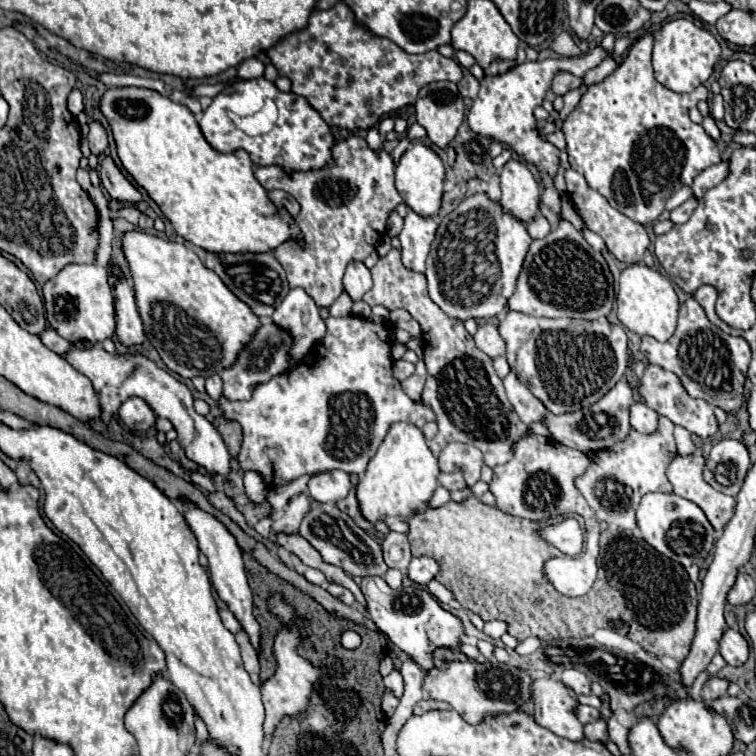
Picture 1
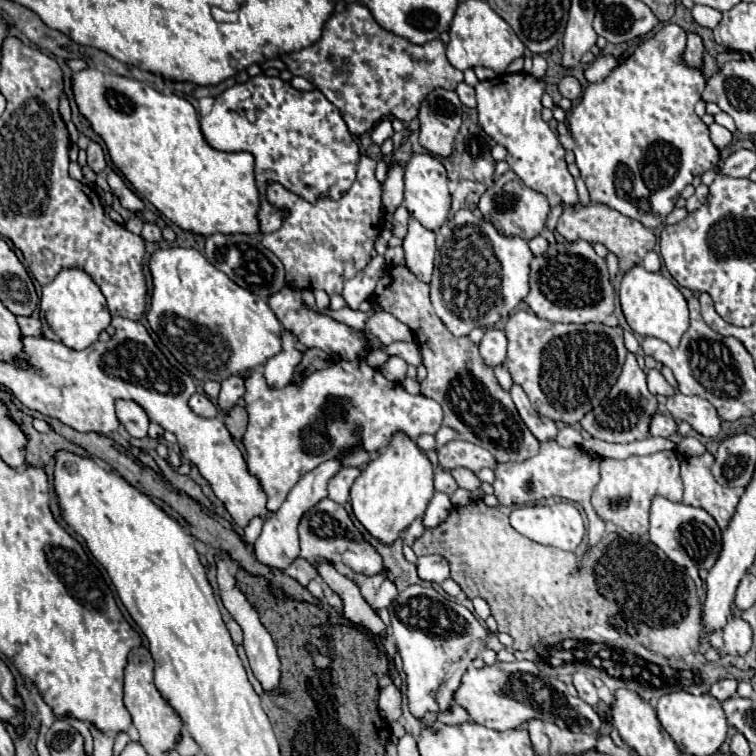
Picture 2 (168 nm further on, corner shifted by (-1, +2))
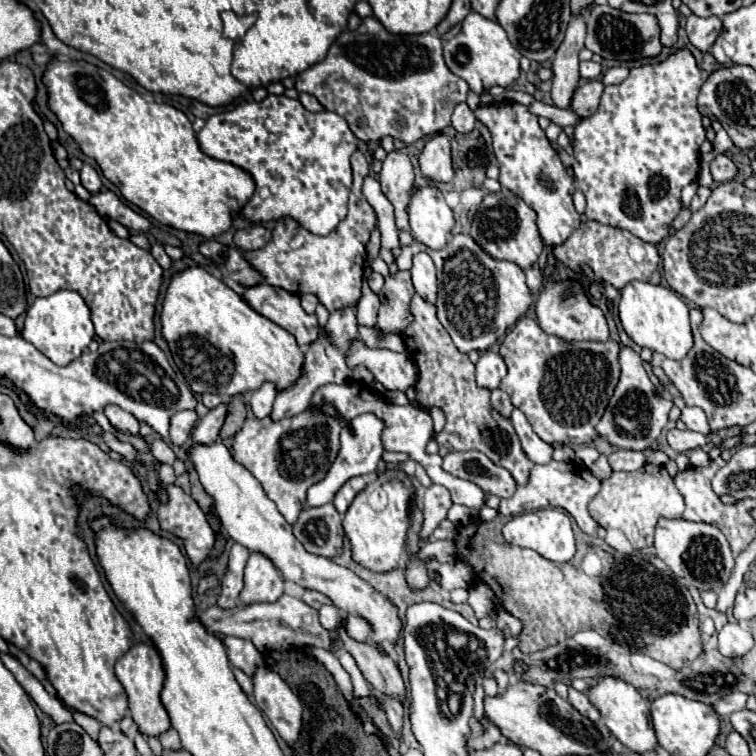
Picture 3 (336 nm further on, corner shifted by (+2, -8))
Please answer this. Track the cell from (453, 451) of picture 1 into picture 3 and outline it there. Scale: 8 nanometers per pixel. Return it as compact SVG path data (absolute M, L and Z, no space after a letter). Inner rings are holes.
M452 451L444 457L442 467L450 475L472 481L484 493L492 493L500 499L512 497L516 491L516 481L512 475L504 467L494 465L482 451Z

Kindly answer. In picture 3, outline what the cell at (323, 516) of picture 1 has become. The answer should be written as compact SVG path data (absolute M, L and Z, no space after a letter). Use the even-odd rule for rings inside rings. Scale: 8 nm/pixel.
M332 503L304 509L294 525L294 535L310 553L324 557L342 553L342 517Z

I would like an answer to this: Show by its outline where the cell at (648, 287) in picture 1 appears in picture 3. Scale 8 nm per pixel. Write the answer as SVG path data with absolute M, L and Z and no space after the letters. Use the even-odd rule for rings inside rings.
M632 281L620 291L620 295L620 321L634 343L670 359L684 359L684 355L688 355L694 343L688 321L688 305L678 297L676 291L662 285Z

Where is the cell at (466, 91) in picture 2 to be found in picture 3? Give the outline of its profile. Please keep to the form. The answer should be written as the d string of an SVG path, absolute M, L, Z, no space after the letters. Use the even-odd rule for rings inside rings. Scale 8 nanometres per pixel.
M460 103L454 113L452 113L452 127L458 131L458 133L468 133L474 129L474 123L476 123L476 117L474 113L468 109L466 103Z

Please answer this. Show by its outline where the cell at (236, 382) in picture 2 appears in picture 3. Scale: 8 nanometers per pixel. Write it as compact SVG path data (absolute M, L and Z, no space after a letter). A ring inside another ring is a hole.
M218 405L214 409L208 411L208 415L204 419L198 421L198 425L192 431L192 441L198 445L212 445L218 439L218 433L222 429L226 417L226 405Z

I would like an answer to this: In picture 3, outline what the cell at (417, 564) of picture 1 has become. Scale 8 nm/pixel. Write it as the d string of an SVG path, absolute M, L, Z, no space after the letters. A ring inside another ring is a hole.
M462 559L454 561L454 563L442 563L436 565L436 571L440 575L438 585L446 591L452 591L456 587L470 587L472 579L474 579L474 571L468 563L464 563Z

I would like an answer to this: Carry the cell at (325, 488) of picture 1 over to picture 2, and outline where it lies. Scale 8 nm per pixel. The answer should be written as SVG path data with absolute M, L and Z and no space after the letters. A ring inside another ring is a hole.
M347 467L347 469L341 469L331 481L329 481L329 499L339 503L339 505L345 505L349 501L349 489L351 485L355 483L355 479L359 477L359 469L355 467Z

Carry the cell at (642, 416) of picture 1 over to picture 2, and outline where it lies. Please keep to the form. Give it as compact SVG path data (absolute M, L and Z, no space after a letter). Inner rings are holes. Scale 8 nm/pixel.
M655 413L649 425L649 435L653 437L671 437L677 431L677 423L673 417L665 417L661 413Z

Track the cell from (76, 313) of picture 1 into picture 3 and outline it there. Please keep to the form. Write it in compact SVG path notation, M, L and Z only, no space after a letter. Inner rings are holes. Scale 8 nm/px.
M58 291L32 303L32 307L26 311L20 335L56 365L68 365L70 361L78 359L94 339L94 325L90 321L88 305L76 291Z

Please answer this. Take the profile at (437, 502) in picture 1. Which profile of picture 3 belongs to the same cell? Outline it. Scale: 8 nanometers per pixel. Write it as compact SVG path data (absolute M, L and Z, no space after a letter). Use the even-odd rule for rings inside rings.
M444 519L444 521L436 527L436 531L432 533L432 537L434 537L434 539L454 539L454 537L456 537L456 531L458 531L458 529L456 529L448 519Z

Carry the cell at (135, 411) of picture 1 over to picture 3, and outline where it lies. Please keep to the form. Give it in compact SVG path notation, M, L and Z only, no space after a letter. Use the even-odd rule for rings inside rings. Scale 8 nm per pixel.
M108 405L104 409L104 415L108 417L110 425L116 431L120 431L124 435L136 435L138 433L138 421L136 421L136 417L132 413L128 413L128 411L124 411L124 409L116 407L116 405Z

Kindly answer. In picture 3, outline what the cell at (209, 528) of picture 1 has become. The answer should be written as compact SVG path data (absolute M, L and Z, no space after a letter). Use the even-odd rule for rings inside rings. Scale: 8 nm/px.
M260 667L252 681L256 705L264 711L264 715L288 745L296 743L302 731L300 699L290 691L278 673L268 671L266 667Z

